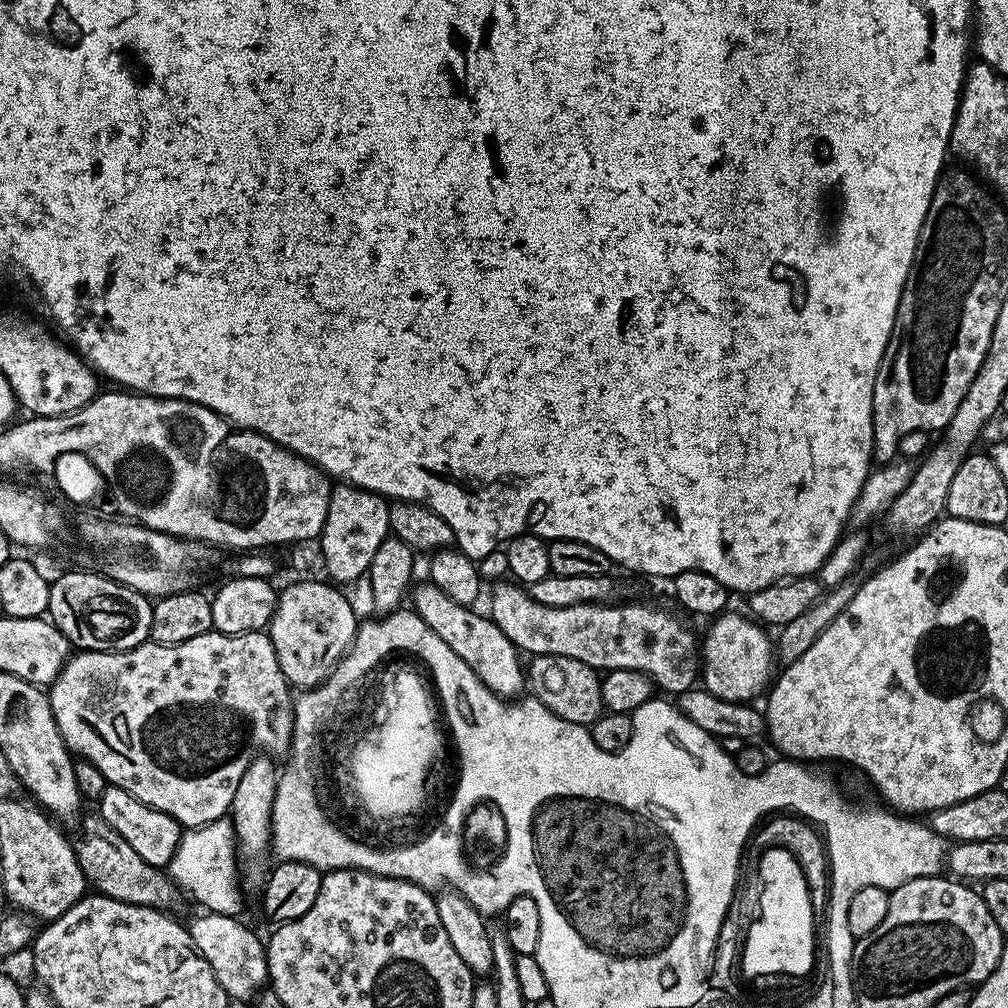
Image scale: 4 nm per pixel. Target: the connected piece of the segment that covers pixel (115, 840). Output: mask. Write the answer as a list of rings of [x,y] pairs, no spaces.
[[[99,815],[92,817],[84,824],[84,833],[80,841],[75,841],[76,857],[80,863],[80,869],[84,871],[84,879],[92,884],[97,893],[109,896],[115,900],[121,900],[127,904],[137,904],[147,908],[159,908],[161,910],[176,910],[180,904],[181,889],[167,871],[150,866],[134,854],[134,849],[123,840],[117,832],[100,819]]]

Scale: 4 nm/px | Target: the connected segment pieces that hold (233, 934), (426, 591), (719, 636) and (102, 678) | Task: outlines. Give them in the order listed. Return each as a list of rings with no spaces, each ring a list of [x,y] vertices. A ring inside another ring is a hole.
[[[209,911],[200,915],[204,916],[194,917],[192,924],[187,925],[194,946],[202,958],[210,962],[210,970],[214,970],[214,978],[218,978],[224,993],[233,1001],[251,1001],[269,983],[265,941],[259,940],[236,916],[223,916]]]
[[[431,582],[423,583],[416,584],[410,592],[411,607],[420,615],[422,622],[426,622],[426,626],[430,626],[430,630],[434,630],[434,634],[438,634],[438,638],[442,638],[442,642],[446,642],[446,646],[450,646],[450,650],[454,650],[454,654],[474,670],[474,674],[478,674],[493,694],[505,698],[519,697],[523,693],[520,691],[526,688],[526,668],[522,660],[520,664],[521,653],[512,645],[510,638],[498,630],[491,615],[484,613],[483,616],[475,612],[475,607],[454,602],[454,598],[442,594],[442,590]]]
[[[726,610],[715,617],[702,642],[702,684],[715,697],[747,703],[767,691],[775,663],[774,642],[759,623]]]
[[[215,630],[198,634],[198,638],[190,638],[190,642],[181,644],[145,642],[125,652],[77,651],[69,655],[55,682],[47,689],[50,710],[54,710],[54,722],[58,722],[58,730],[66,742],[68,751],[79,759],[88,760],[94,766],[98,766],[98,770],[102,770],[105,781],[111,787],[126,790],[131,796],[138,798],[138,802],[170,814],[170,818],[177,820],[184,830],[201,828],[229,815],[234,790],[238,790],[238,782],[242,782],[242,774],[246,774],[246,766],[250,766],[257,750],[263,750],[273,758],[279,758],[291,749],[294,698],[288,692],[290,693],[290,685],[278,666],[278,654],[274,654],[272,639],[268,637],[267,631],[227,636]]]

